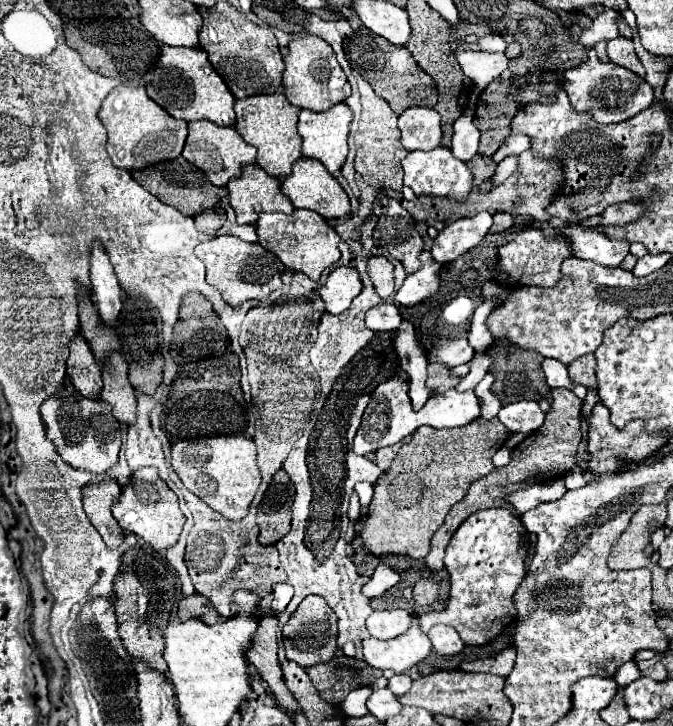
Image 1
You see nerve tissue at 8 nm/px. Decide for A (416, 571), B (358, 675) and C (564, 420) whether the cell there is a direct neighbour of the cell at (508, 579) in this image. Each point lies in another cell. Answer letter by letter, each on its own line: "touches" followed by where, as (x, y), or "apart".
A: touches (447, 600)
B: apart
C: touches (465, 520)

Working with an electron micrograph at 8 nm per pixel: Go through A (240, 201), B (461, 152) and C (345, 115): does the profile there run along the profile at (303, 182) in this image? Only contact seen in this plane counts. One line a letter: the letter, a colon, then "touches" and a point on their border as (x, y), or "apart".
A: touches (286, 195)
B: apart
C: touches (319, 161)

